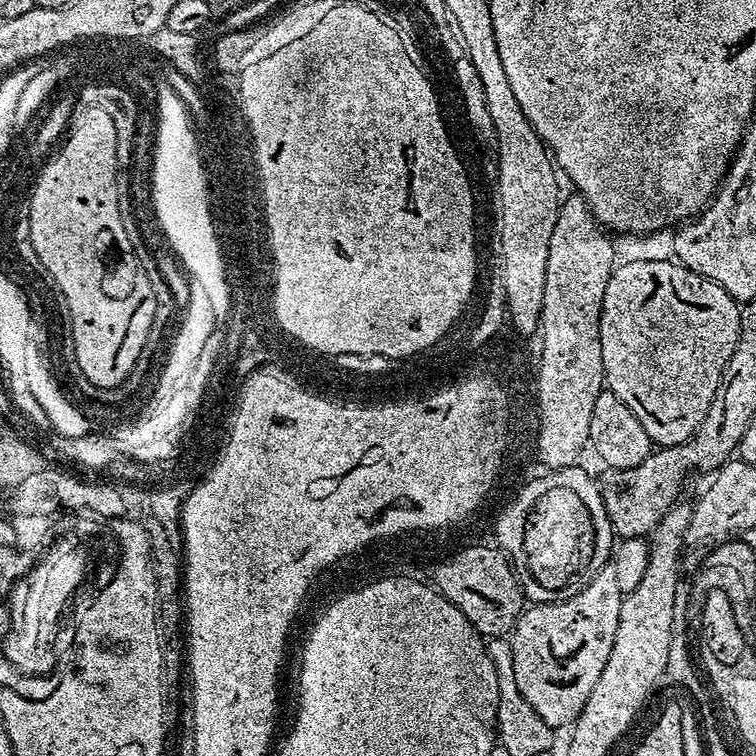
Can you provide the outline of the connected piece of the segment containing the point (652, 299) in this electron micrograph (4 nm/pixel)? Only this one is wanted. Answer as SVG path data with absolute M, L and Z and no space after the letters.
M675 259L668 260L628 260L617 263L612 269L610 278L606 282L606 290L602 298L602 310L600 311L600 345L602 346L602 366L604 367L604 382L607 391L614 393L642 422L642 430L650 434L653 445L669 448L675 444L684 444L698 430L698 426L706 418L710 410L710 402L714 402L714 394L718 394L718 386L722 382L722 374L738 346L740 337L740 309L741 305L722 286L718 286L710 278L702 278L694 274L694 270L683 268Z

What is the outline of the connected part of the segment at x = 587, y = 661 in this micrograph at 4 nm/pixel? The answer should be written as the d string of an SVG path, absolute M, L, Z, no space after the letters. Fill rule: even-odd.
M609 566L594 577L590 586L574 594L574 598L553 604L532 604L525 607L517 618L510 632L514 682L518 682L522 698L530 702L538 718L542 718L542 722L549 724L552 729L560 730L563 724L571 726L576 723L582 706L586 706L586 698L590 698L590 690L594 690L602 670L606 670L606 658L610 658L610 650L614 650L614 634L618 634L621 599L622 593L618 590L614 570Z

